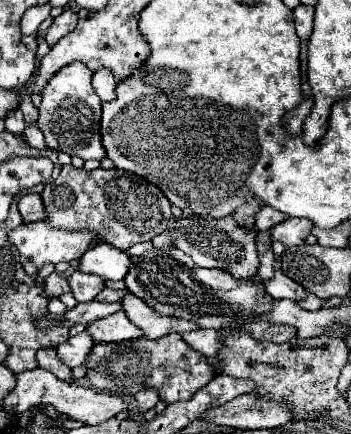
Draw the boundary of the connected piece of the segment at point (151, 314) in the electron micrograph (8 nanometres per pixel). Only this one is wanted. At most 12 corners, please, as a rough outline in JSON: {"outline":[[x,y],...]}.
{"outline":[[136,295],[122,299],[128,319],[146,339],[200,329],[186,319],[158,315]]}

